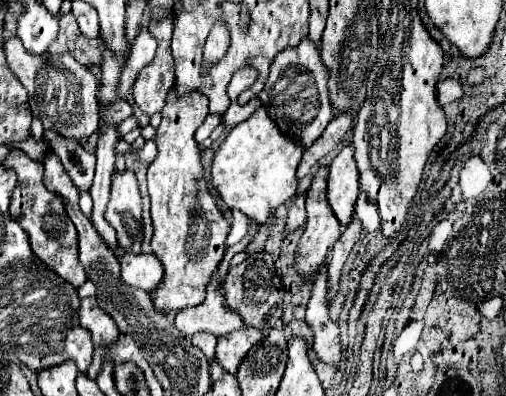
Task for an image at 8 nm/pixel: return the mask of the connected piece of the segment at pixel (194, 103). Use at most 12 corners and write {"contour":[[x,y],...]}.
{"contour":[[173,86],[147,172],[163,312],[205,300],[231,226],[207,190],[201,92]]}

